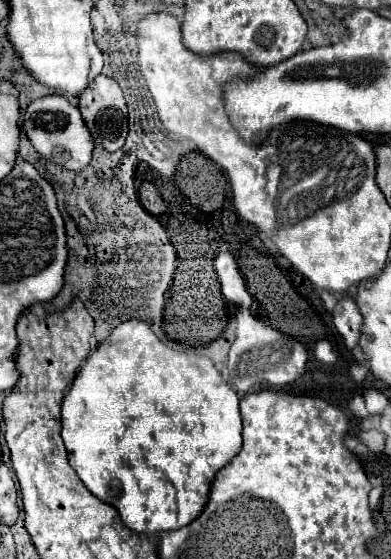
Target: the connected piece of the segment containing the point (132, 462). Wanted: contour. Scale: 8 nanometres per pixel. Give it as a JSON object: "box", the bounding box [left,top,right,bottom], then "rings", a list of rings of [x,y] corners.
{"box":[62,321,242,533],"rings":[[[128,321],[118,325],[110,339],[100,345],[88,359],[86,365],[80,369],[78,377],[74,379],[70,391],[64,397],[62,403],[62,439],[68,451],[68,463],[72,465],[72,469],[78,473],[78,477],[82,479],[82,483],[86,485],[86,489],[102,499],[104,503],[112,505],[122,523],[136,533],[162,533],[162,531],[176,531],[182,529],[186,525],[190,525],[196,517],[200,517],[200,513],[204,511],[206,503],[208,503],[208,493],[212,487],[212,481],[216,477],[216,473],[222,469],[222,465],[226,465],[238,451],[242,445],[242,417],[240,417],[240,407],[238,407],[238,393],[222,379],[222,375],[216,371],[214,363],[208,357],[198,357],[198,355],[190,355],[190,353],[180,353],[174,351],[170,347],[166,347],[164,343],[158,341],[158,337],[152,333],[152,329],[148,329],[148,323],[142,321]]]}

